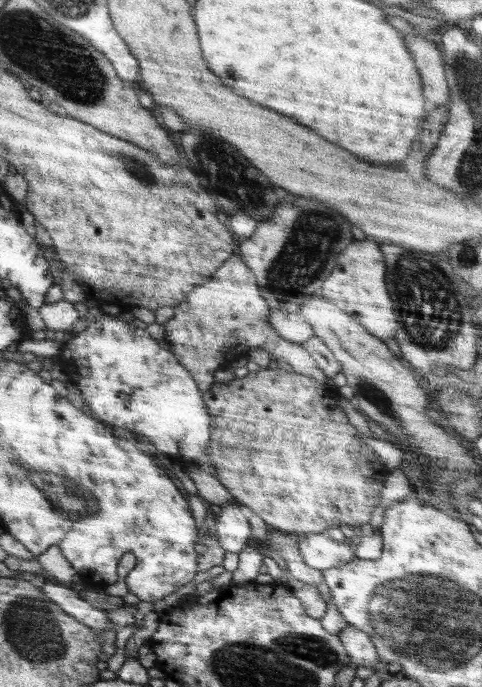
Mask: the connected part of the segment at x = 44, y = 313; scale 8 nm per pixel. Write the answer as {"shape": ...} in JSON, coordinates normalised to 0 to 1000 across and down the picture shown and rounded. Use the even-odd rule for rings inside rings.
{"shape":[[[129,435],[120,440],[93,441],[81,454],[100,479],[145,483],[154,477],[154,470],[170,461],[174,450]]]}

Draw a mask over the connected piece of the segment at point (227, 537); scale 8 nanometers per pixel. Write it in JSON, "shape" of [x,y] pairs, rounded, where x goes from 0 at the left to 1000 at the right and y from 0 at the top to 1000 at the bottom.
{"shape":[[[500,735],[463,737],[446,764],[446,779],[469,803],[496,806],[523,783],[523,770],[500,744]]]}

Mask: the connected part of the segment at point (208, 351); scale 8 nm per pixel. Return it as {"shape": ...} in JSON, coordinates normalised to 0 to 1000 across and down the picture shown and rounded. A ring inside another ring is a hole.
{"shape":[[[485,367],[452,389],[432,410],[407,416],[388,428],[382,440],[373,440],[373,445],[363,448],[355,467],[336,475],[357,518],[382,531],[419,572],[446,559],[444,543],[510,524],[519,507],[544,507],[564,521],[593,525],[614,543],[643,547],[672,565],[701,571],[703,563],[693,559],[693,553],[660,537],[651,523],[622,501],[585,493],[564,477],[558,460],[556,441],[539,428],[527,399],[496,370]]]}

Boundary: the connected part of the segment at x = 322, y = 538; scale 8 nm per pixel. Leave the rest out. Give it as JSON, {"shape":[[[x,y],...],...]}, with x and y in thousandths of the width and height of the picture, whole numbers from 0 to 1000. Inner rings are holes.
{"shape":[[[676,776],[622,777],[618,782],[616,801],[629,817],[656,830],[680,830],[741,812],[726,787],[701,789]]]}

